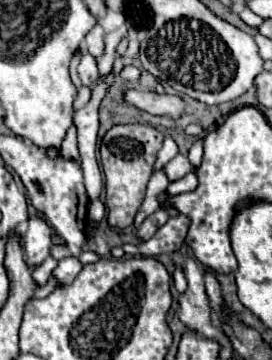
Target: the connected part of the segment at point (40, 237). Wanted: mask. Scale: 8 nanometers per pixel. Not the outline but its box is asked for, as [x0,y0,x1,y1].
[22,219,50,269]

